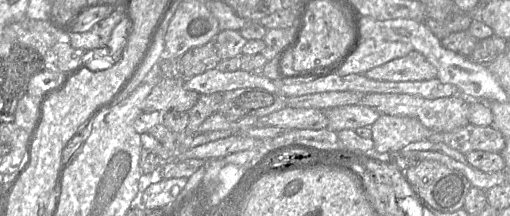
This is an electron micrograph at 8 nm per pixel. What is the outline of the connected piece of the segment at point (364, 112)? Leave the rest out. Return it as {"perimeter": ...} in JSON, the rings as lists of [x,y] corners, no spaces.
{"perimeter":[[[361,104],[338,106],[324,112],[327,128],[335,132],[344,129],[355,130],[364,126],[371,127],[380,116],[375,109]]]}

